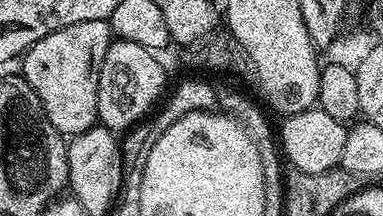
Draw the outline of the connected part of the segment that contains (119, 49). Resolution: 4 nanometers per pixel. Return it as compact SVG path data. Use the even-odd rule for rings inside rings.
M113 40L112 46L106 51L106 59L102 63L102 71L98 79L96 116L103 128L127 131L141 119L147 118L153 106L161 100L165 92L164 69L156 57L159 56L153 50L138 47L138 43Z

